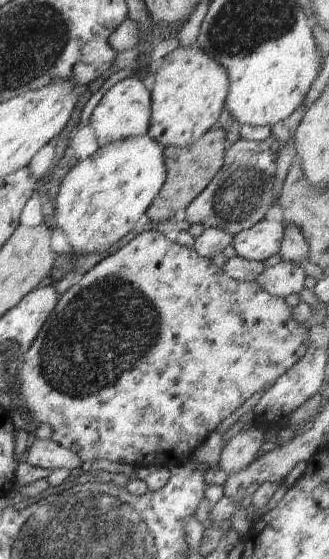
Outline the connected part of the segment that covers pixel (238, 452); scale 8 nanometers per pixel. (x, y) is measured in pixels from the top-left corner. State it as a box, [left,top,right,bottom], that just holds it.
[218,427,265,475]

